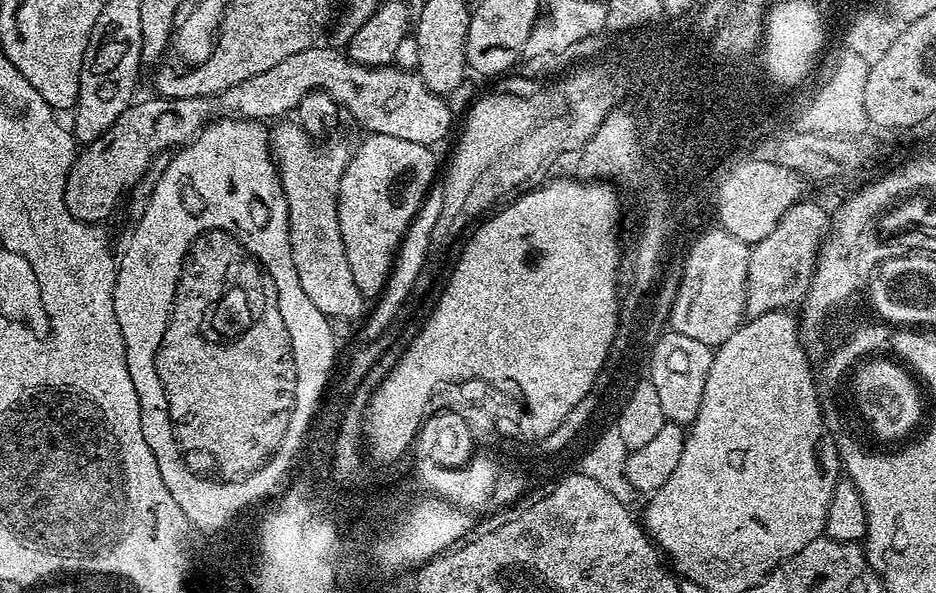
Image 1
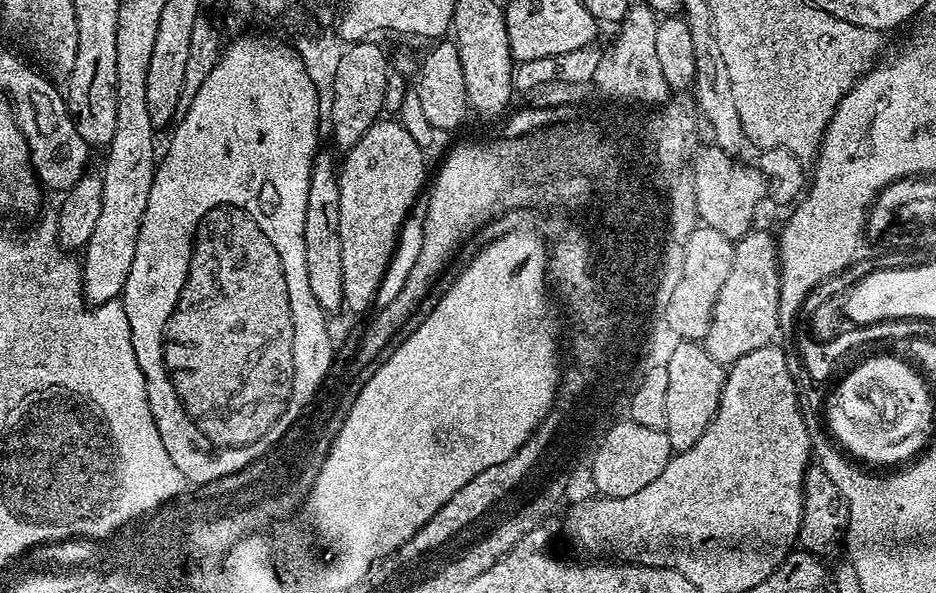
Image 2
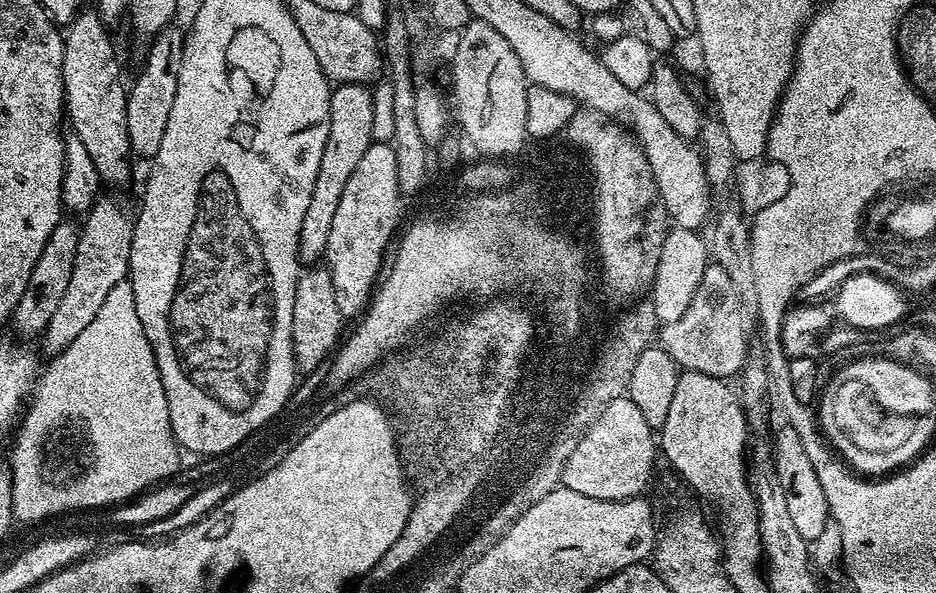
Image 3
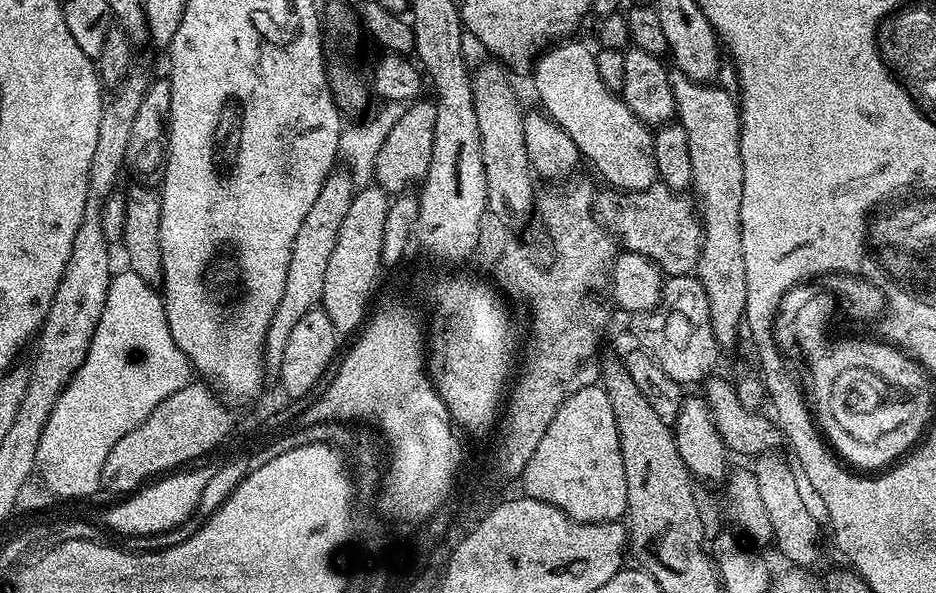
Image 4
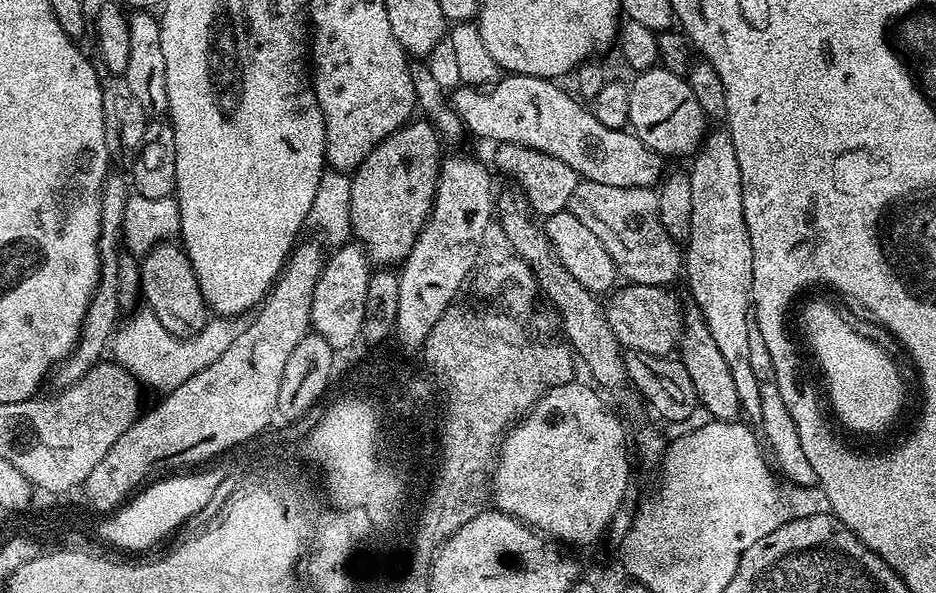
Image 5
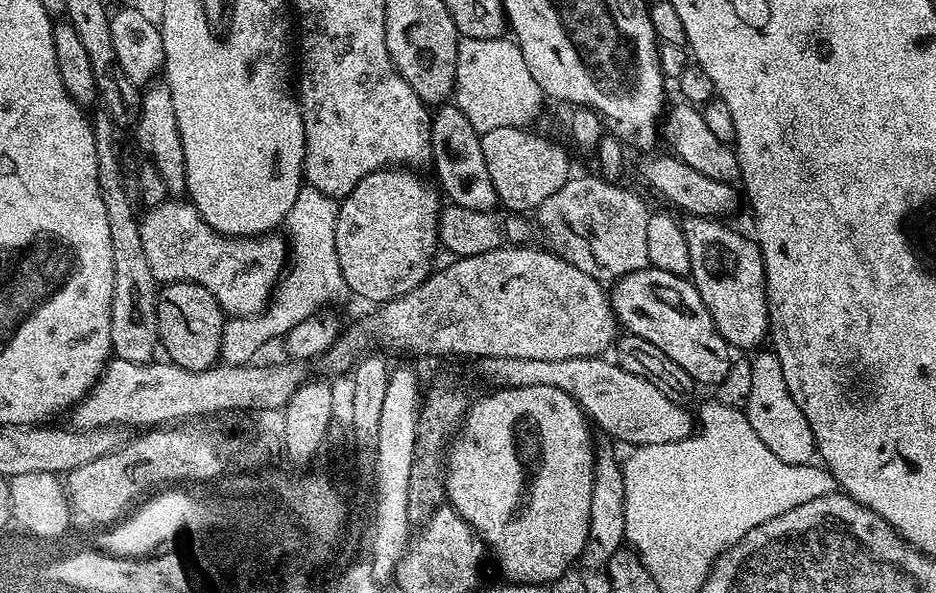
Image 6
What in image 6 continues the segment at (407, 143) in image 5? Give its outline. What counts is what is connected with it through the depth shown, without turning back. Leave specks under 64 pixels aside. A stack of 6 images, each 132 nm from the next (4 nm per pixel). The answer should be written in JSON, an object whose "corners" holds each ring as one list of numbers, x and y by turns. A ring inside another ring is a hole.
{"corners":[[407,166,380,168,377,172,366,174,366,178,362,178,362,182,358,182,358,186,354,186,354,190,339,201,334,233,338,264,348,292,369,300,369,305,379,306,402,294,410,294,410,290,414,290,434,271,432,259,436,256,436,248,438,252,442,196,420,175,419,171]]}

